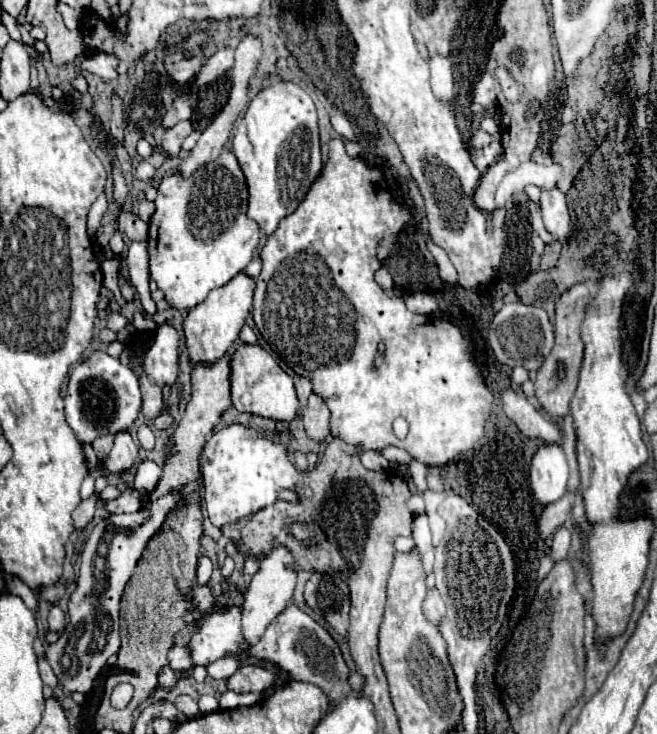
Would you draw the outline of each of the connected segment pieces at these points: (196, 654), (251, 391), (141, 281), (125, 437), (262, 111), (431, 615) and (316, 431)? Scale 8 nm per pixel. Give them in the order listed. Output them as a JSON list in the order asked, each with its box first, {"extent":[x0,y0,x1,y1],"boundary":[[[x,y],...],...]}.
[{"extent":[188,585,240,665],"boundary":[[[194,585],[190,597],[206,613],[206,617],[200,621],[200,629],[188,643],[194,665],[210,665],[222,655],[236,651],[240,643],[240,609],[228,607],[216,611],[214,597],[210,595],[208,587]]]},{"extent":[230,343,300,421],"boundary":[[[236,343],[232,351],[230,399],[238,411],[248,411],[260,417],[270,417],[280,421],[292,421],[300,409],[292,377],[280,369],[280,365],[272,359],[268,351],[264,351],[260,345],[248,345],[248,343]]]},{"extent":[126,241,156,315],"boundary":[[[134,241],[128,247],[126,253],[126,267],[128,267],[128,281],[136,289],[144,313],[154,315],[156,313],[156,303],[150,297],[148,289],[148,253],[146,253],[146,243],[144,241]]]},{"extent":[94,431,138,473],"boundary":[[[120,431],[120,435],[116,435],[116,439],[114,439],[114,447],[112,447],[110,455],[104,461],[100,461],[94,469],[120,473],[120,471],[130,469],[134,465],[136,457],[138,457],[138,447],[136,447],[134,439],[130,437],[128,431]]]},{"extent":[232,83,322,237],"boundary":[[[272,83],[248,105],[232,147],[248,185],[248,217],[260,223],[262,233],[268,237],[310,189],[310,167],[312,181],[322,169],[314,101],[296,83]]]},{"extent":[424,589,446,627],"boundary":[[[436,589],[428,591],[428,595],[426,595],[424,615],[426,615],[426,619],[428,619],[432,625],[436,625],[436,627],[442,623],[444,615],[446,615],[446,605],[444,605],[444,601],[442,601],[442,597],[440,597],[440,593],[438,593]]]},{"extent":[302,395,330,441],"boundary":[[[310,395],[308,407],[302,411],[306,435],[314,441],[324,441],[330,435],[330,409],[318,395]]]}]

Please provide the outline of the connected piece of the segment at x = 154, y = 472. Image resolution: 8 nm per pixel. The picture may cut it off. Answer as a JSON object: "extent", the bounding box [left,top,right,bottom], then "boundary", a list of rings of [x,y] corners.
{"extent":[134,459,162,495],"boundary":[[[142,459],[138,469],[136,469],[136,479],[134,479],[134,489],[142,495],[150,493],[156,483],[160,481],[160,475],[162,475],[162,469],[160,465],[156,465],[152,459]]]}

